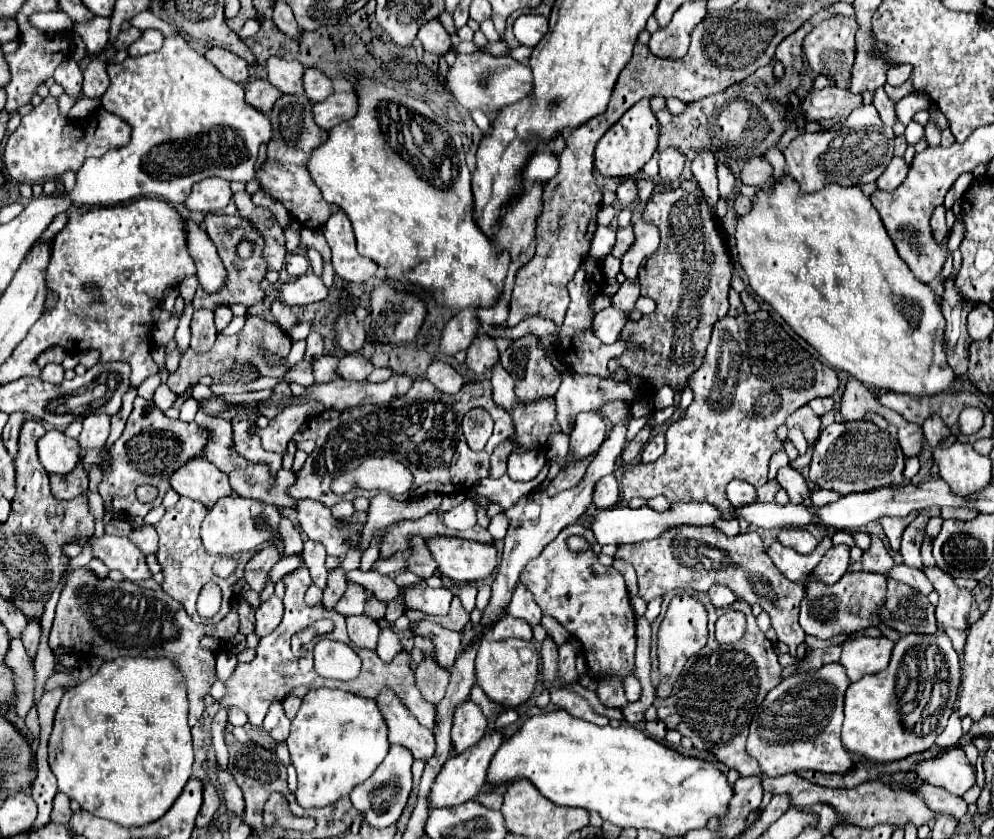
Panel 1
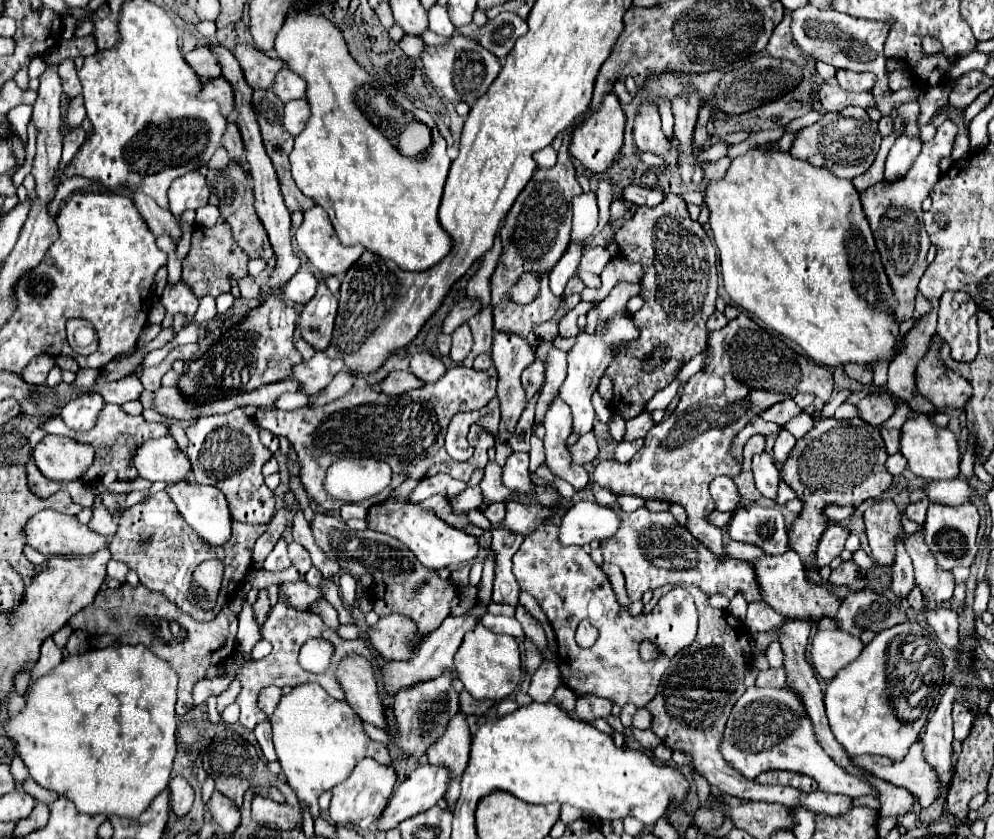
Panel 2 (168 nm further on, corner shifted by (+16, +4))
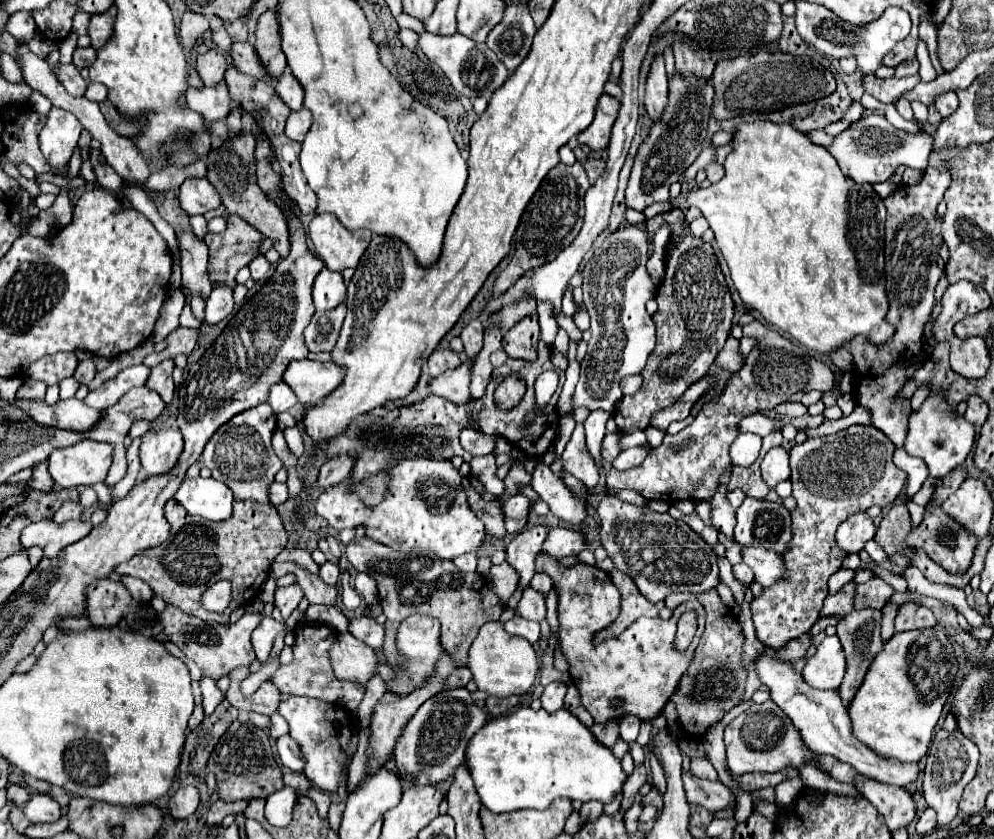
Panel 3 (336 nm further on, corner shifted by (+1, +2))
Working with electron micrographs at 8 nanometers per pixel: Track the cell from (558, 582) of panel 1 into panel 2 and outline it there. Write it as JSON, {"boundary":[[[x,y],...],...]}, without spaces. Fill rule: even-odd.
{"boundary":[[[554,523],[536,527],[524,537],[524,543],[512,561],[520,589],[538,599],[556,633],[562,681],[578,697],[598,695],[614,705],[622,707],[624,703],[634,703],[640,709],[656,695],[656,687],[668,669],[670,659],[696,639],[698,613],[694,599],[686,589],[674,587],[650,613],[632,617],[618,605],[606,573],[590,561],[590,555],[580,551],[580,547],[560,547],[556,531],[558,527]],[[678,603],[684,603],[686,611],[680,611]],[[582,619],[588,619],[600,631],[600,637],[590,649],[582,649],[574,641],[576,625]],[[648,631],[652,631],[652,635]],[[644,640],[654,641],[660,647],[660,657],[650,661],[640,659],[638,647]]]}

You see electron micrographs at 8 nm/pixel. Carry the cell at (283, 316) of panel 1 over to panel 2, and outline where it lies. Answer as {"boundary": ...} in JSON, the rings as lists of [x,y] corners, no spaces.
{"boundary":[[[244,275],[238,279],[238,287],[240,287],[240,293],[242,297],[248,297],[248,299],[258,299],[260,297],[260,289],[254,281],[252,275]]]}

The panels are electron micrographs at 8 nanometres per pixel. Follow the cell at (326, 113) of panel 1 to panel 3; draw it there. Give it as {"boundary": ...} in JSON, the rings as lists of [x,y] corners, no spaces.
{"boundary":[[[299,109],[299,111],[293,111],[287,119],[287,127],[285,127],[285,135],[293,141],[303,141],[305,135],[307,135],[307,129],[311,127],[311,111],[309,109]]]}

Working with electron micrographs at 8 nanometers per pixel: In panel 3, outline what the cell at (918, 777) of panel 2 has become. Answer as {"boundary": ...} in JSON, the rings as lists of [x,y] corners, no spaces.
{"boundary":[[[761,653],[757,659],[757,673],[763,685],[769,687],[771,699],[783,709],[787,717],[791,717],[793,725],[799,729],[803,741],[813,749],[815,753],[821,755],[833,755],[835,759],[849,763],[855,767],[859,773],[865,777],[871,777],[881,783],[897,785],[897,787],[909,787],[911,783],[919,781],[919,763],[897,763],[897,761],[885,761],[883,757],[875,755],[871,749],[867,749],[861,741],[857,741],[851,733],[851,721],[849,715],[843,707],[843,701],[837,691],[821,691],[821,689],[811,689],[801,677],[801,673],[795,673],[791,669],[791,663],[775,661]]]}

